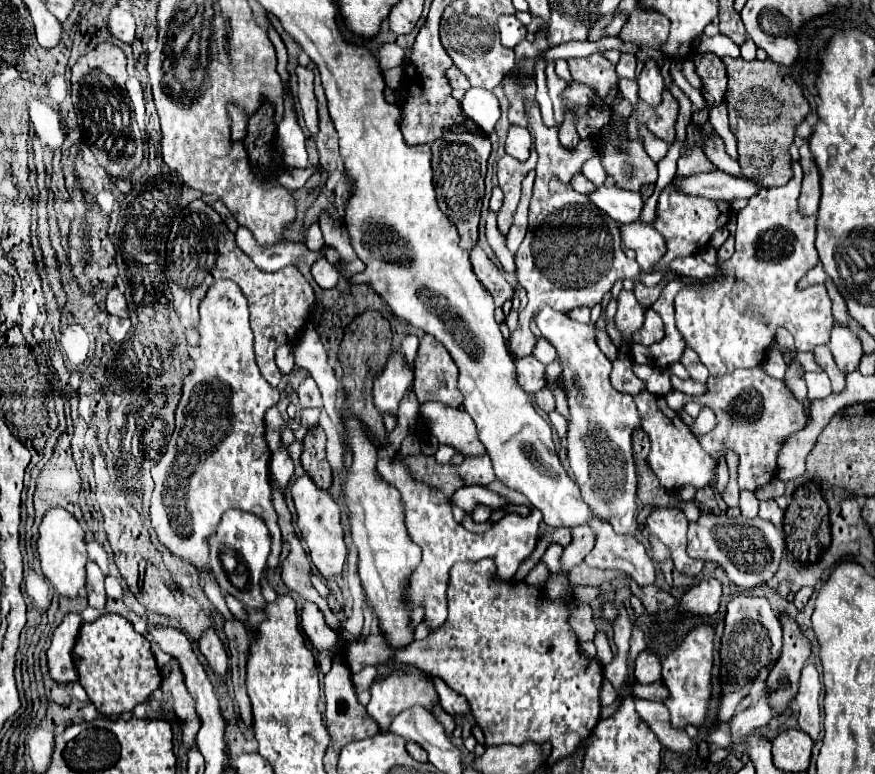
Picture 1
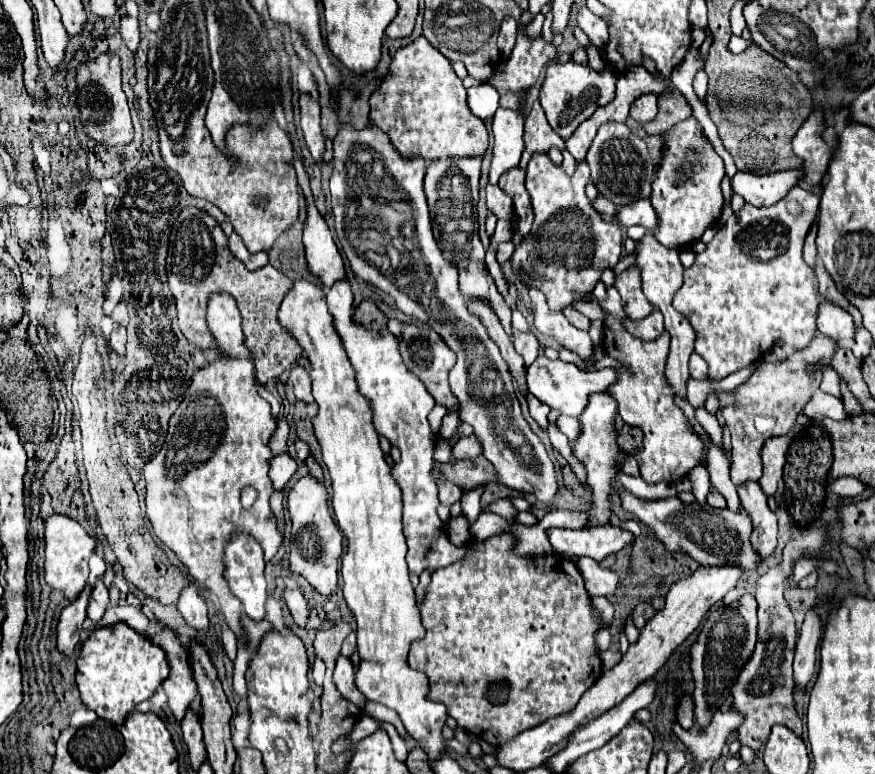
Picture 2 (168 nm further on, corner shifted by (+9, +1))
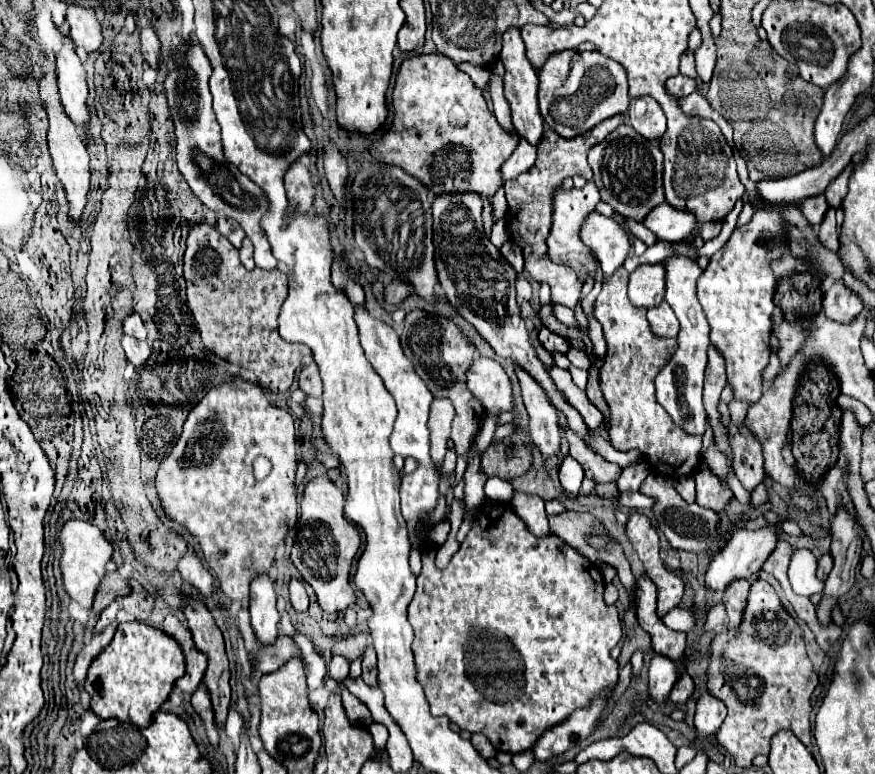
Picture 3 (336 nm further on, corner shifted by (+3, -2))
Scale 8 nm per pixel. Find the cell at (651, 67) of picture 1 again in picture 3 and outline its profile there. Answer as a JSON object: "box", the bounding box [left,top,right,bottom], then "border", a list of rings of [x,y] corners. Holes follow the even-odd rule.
{"box":[627,95,667,139],"border":[[[645,95],[645,97],[631,99],[627,113],[629,113],[633,129],[645,139],[661,139],[661,135],[667,129],[663,109],[653,97]]]}

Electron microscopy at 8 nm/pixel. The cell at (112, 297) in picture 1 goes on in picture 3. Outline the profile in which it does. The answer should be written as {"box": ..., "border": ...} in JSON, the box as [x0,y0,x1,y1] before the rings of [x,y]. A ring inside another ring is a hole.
{"box":[123,313,147,339],"border":[[[131,313],[125,321],[123,321],[123,331],[135,339],[145,339],[147,337],[147,331],[145,331],[145,325],[141,321],[141,317],[137,313]]]}

